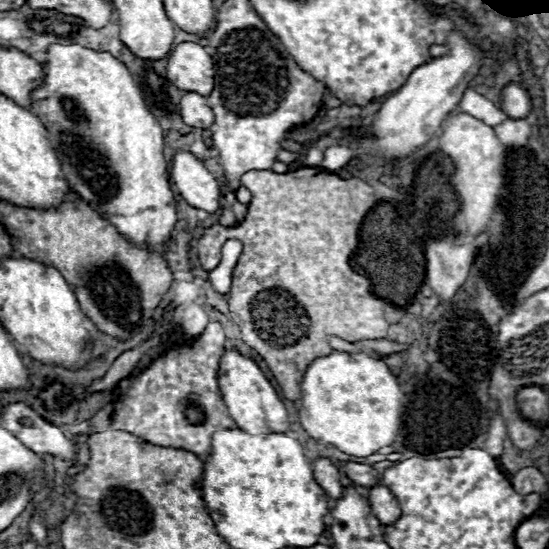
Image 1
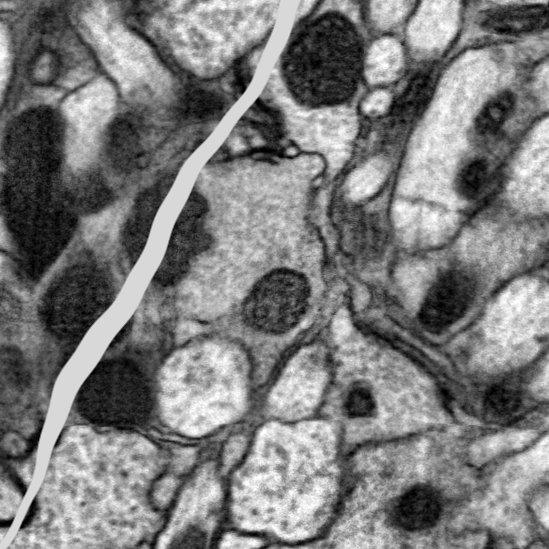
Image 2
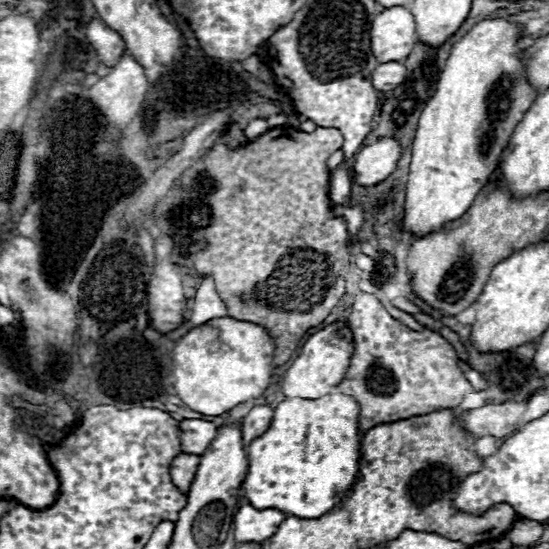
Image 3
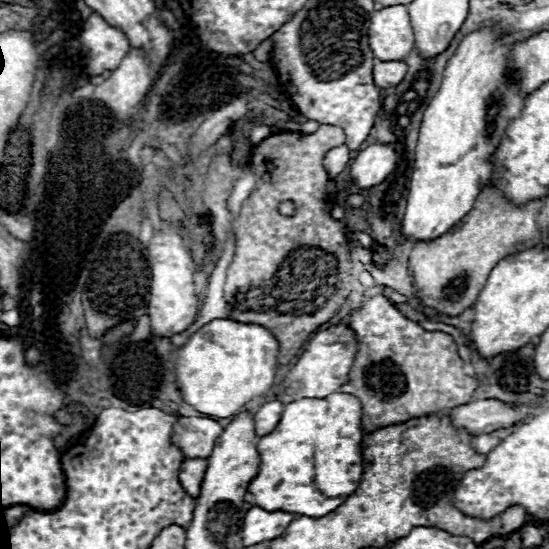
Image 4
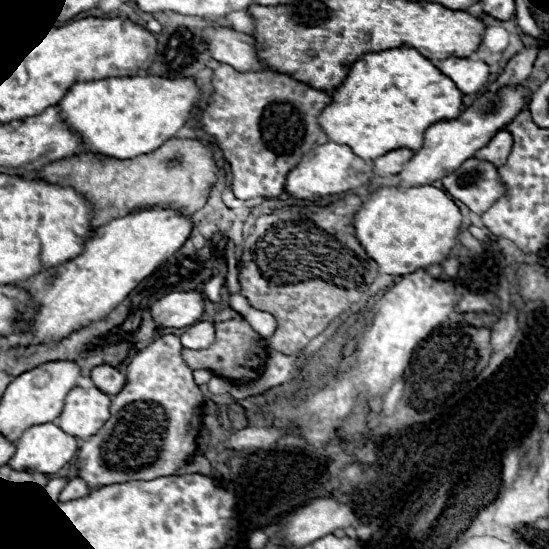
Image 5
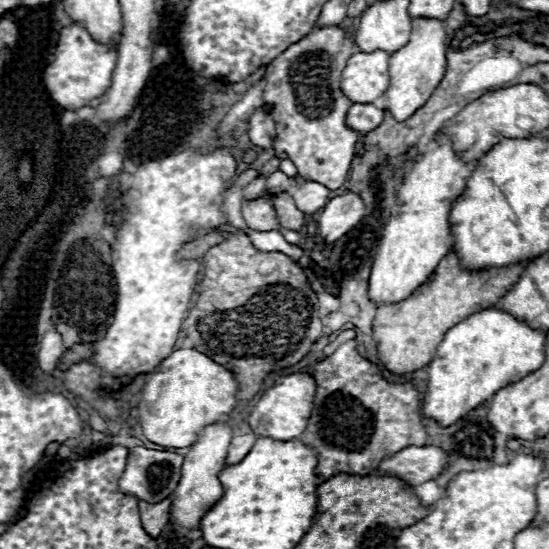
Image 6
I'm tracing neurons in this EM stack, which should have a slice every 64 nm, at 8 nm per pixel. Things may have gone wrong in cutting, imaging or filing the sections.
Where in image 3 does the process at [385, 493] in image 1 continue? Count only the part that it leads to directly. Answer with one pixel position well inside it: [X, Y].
[184, 466]

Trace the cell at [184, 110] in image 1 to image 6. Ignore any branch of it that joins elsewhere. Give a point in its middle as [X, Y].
[361, 118]

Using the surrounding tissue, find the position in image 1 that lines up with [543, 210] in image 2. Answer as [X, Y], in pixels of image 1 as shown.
[31, 208]

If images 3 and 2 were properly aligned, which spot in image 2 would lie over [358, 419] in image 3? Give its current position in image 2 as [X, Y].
[336, 445]

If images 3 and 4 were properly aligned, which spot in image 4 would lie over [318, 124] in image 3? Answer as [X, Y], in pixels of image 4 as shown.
[321, 123]

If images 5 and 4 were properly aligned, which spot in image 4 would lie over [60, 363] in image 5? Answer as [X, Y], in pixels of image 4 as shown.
[435, 59]

